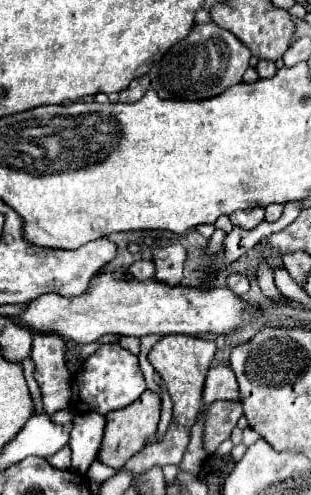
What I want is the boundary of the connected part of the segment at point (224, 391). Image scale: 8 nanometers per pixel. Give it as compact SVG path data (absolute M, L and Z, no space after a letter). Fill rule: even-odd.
M218 364L216 368L210 368L202 392L204 406L208 408L216 400L230 400L232 396L238 396L238 384L228 364Z

